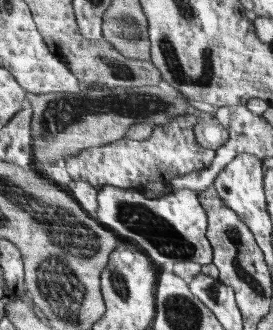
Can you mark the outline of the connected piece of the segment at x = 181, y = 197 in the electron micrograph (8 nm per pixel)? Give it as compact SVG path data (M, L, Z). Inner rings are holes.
M110 185L99 189L98 199L98 220L122 240L137 244L163 271L172 271L176 263L183 261L201 265L214 263L214 245L207 237L210 218L195 190L181 189L149 199L138 190Z

